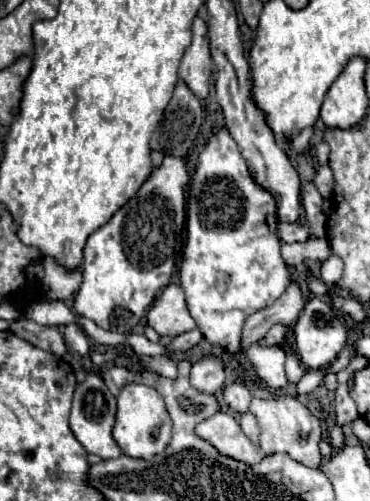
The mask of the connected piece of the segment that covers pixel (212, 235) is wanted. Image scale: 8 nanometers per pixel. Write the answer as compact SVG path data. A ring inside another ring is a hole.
M220 128L210 138L208 146L202 150L196 166L196 174L190 186L188 198L188 242L184 250L184 260L180 264L180 282L186 292L186 302L196 326L204 334L206 342L212 346L220 346L230 354L244 356L254 366L258 378L272 390L288 388L288 378L284 374L284 352L278 346L260 346L252 344L250 348L242 348L242 328L248 314L264 310L272 306L278 296L290 284L290 270L280 256L280 240L276 238L276 202L274 198L262 190L252 176L248 174L246 162L240 156L240 150L232 136Z

